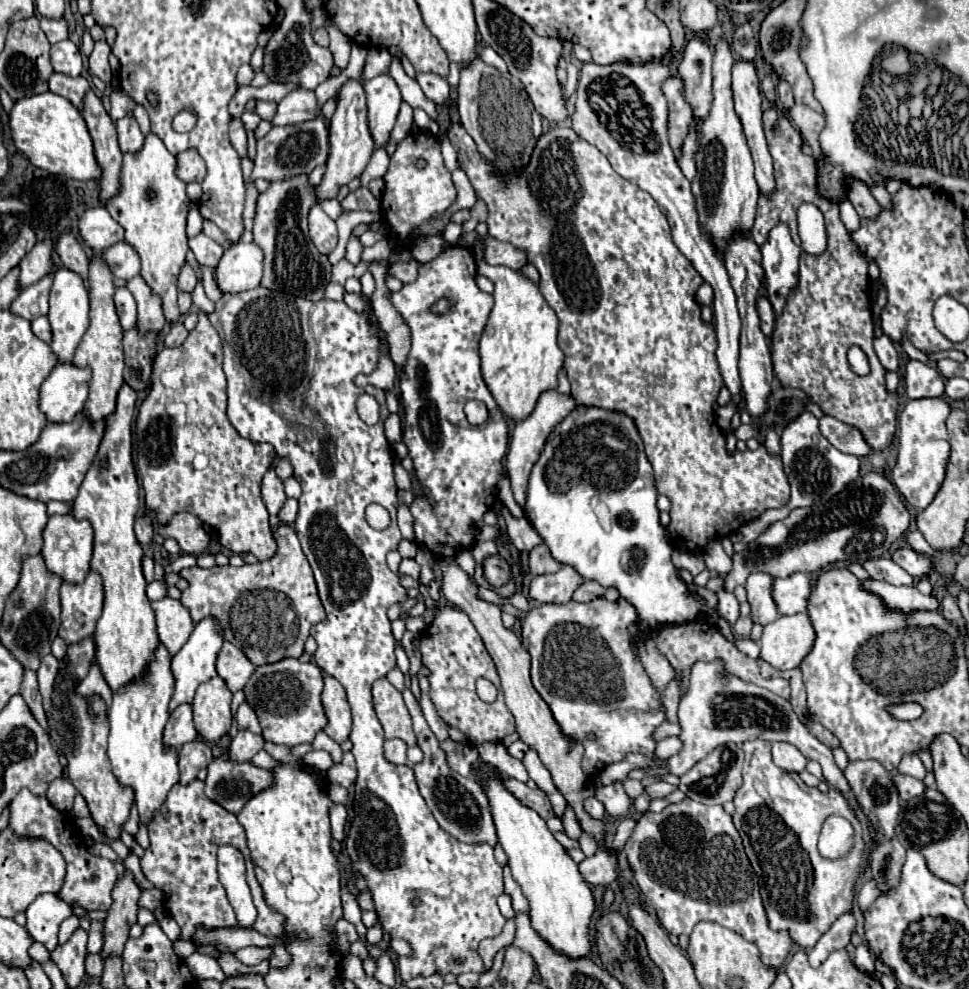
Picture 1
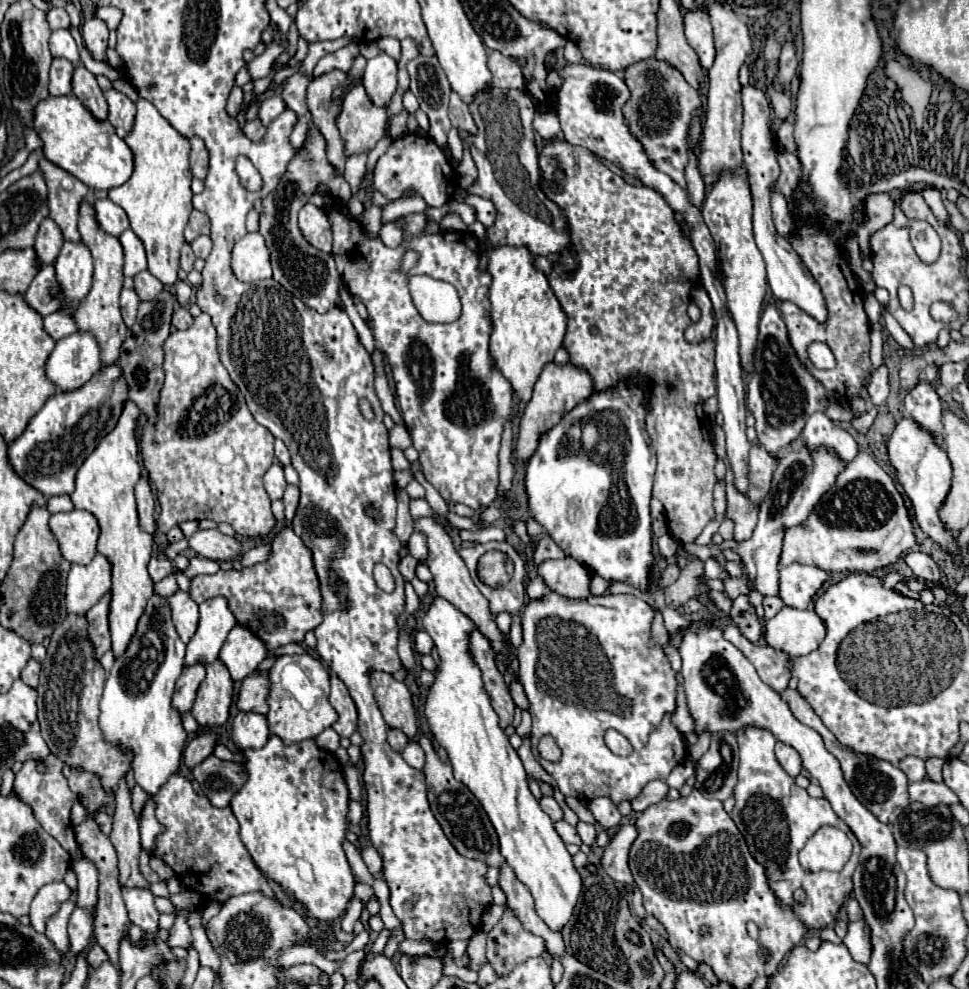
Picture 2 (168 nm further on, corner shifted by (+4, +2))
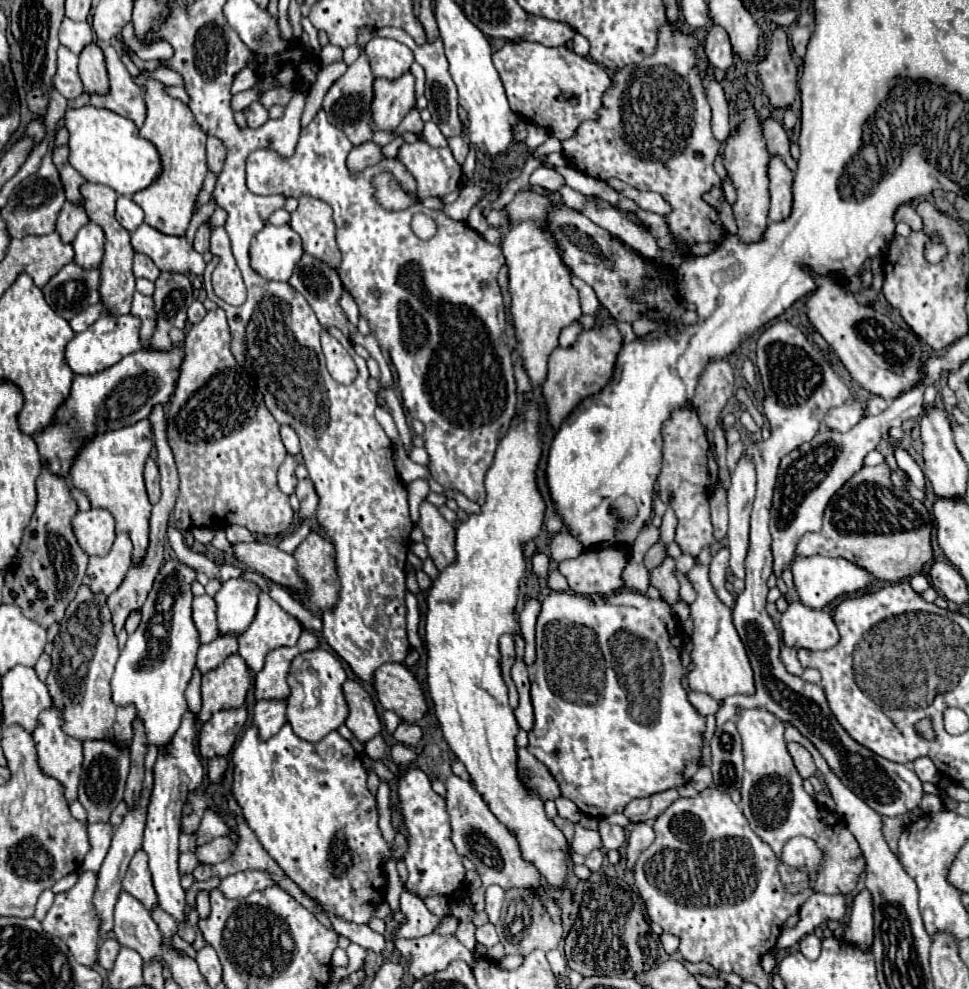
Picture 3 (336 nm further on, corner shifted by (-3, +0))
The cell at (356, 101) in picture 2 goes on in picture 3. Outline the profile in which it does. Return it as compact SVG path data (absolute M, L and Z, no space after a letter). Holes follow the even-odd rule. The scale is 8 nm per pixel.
M411 73L389 81L375 79L371 123L373 131L393 131L415 103L415 79Z

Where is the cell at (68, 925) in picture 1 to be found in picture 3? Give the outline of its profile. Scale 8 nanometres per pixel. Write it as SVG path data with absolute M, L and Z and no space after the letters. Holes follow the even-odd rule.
M85 871L69 891L55 895L55 901L53 901L51 909L47 911L45 919L41 922L43 929L49 935L61 937L67 943L69 951L75 955L75 959L81 965L87 965L87 967L95 965L95 961L97 961L97 943L99 943L99 939L97 939L99 937L97 935L99 919L97 919L93 903L91 903L93 893L95 893L95 885L97 885L97 875L91 873L91 871Z

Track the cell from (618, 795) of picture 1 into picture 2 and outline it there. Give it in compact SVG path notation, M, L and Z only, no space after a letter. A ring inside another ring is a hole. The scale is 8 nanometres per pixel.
M598 797L598 799L590 801L588 809L592 811L596 823L600 823L604 829L614 829L622 821L622 815L618 813L618 807L612 801L606 801L606 797Z

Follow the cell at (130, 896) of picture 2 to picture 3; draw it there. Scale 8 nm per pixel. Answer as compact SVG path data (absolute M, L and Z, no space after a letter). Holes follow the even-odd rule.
M137 851L131 859L127 875L123 879L123 889L129 891L129 895L133 895L137 901L141 901L147 911L153 911L159 905L147 867L147 855L143 851Z

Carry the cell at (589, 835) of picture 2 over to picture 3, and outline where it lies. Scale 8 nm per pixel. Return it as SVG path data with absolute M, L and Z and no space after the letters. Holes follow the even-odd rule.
M593 849L587 857L577 857L577 859L573 859L573 863L583 863L583 865L587 865L591 871L597 871L597 869L601 867L601 863L603 863L603 853L601 853L601 849Z

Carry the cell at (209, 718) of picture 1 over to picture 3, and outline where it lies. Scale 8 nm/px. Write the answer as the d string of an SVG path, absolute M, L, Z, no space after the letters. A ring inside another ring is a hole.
M229 655L217 669L209 671L201 679L203 707L199 713L199 721L209 721L213 711L241 707L245 703L249 683L251 677L245 661L239 655Z

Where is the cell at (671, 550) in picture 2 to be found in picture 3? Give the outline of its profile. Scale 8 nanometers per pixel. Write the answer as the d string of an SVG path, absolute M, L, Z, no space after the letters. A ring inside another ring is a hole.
M667 557L657 569L651 571L651 583L661 591L661 597L667 603L679 599L679 581L675 577L675 557Z

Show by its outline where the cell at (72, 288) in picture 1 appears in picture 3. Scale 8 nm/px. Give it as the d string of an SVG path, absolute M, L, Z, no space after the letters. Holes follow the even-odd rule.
M87 223L85 227L79 229L75 241L73 241L73 263L77 263L83 269L89 267L99 267L103 259L103 245L105 245L105 235L99 225Z

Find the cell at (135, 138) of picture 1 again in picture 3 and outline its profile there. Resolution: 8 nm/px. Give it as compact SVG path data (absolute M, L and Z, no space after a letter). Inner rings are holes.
M107 47L105 61L107 61L111 87L109 87L107 95L93 95L91 105L105 107L121 117L131 119L137 127L141 127L145 121L145 101L143 101L141 87L133 83L131 75L127 73L125 65L121 63L121 59L113 47Z

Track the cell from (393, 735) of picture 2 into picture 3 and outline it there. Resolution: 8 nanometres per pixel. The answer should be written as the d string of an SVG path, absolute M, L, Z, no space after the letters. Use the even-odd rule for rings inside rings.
M399 723L399 727L393 733L395 741L405 745L405 747L415 747L421 739L421 729L419 725L407 725L407 723Z

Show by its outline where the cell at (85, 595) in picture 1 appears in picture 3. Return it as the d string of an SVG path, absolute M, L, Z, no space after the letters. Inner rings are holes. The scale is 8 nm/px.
M119 533L111 551L105 557L91 557L83 585L93 587L93 591L101 591L103 595L111 595L123 581L127 569L131 567L131 541L125 533Z

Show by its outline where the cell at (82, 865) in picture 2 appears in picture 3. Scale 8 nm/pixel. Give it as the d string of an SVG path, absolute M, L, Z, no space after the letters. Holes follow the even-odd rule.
M95 823L95 825L89 825L87 827L89 831L89 843L91 843L91 849L83 861L83 869L87 871L93 871L97 873L101 869L101 863L109 851L109 845L111 845L111 831L113 827L107 823Z

